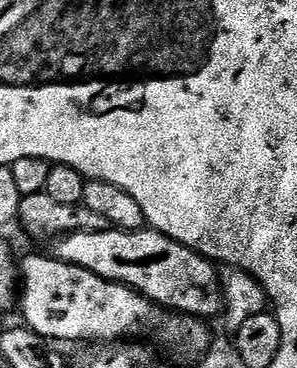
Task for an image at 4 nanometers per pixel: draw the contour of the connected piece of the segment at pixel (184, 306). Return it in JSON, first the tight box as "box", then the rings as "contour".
{"box":[51,232,225,322],"contour":[[[73,232],[52,241],[51,248],[53,259],[91,270],[91,274],[99,274],[99,278],[126,284],[162,309],[181,312],[177,314],[182,317],[209,322],[225,307],[222,277],[214,261],[205,259],[161,232]]]}

